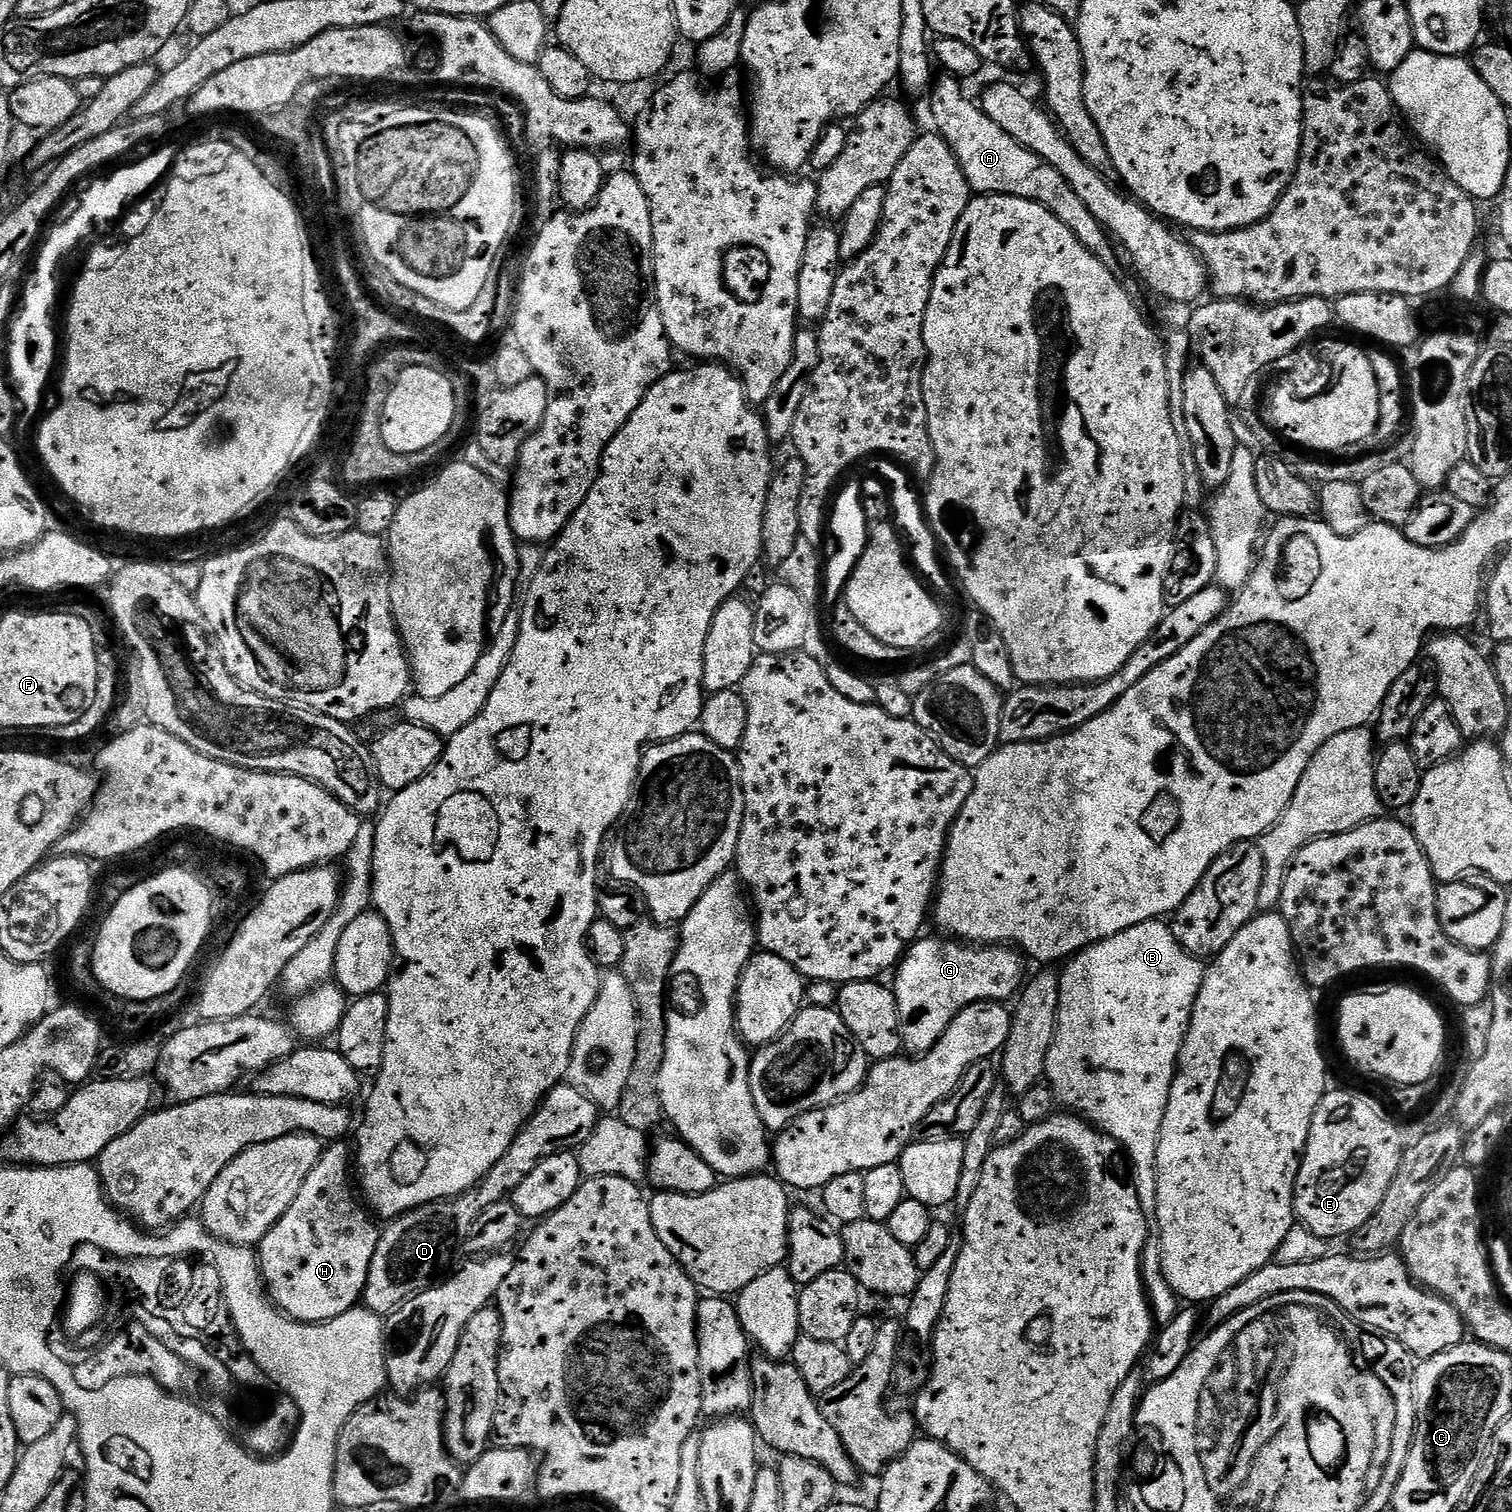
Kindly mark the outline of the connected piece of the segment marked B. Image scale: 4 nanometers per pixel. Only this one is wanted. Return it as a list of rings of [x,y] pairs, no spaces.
[[[1159,919],[1138,922],[1138,926],[1130,926],[1130,930],[1122,930],[1122,934],[1114,934],[1114,938],[1106,938],[1102,942],[1090,945],[1089,948],[1082,949],[1067,961],[1065,967],[1067,967],[1065,972],[1062,972],[1060,976],[1060,1005],[1056,1019],[1056,1033],[1054,1042],[1050,1046],[1050,1054],[1046,1054],[1046,1066],[1044,1067],[1046,1083],[1055,1092],[1057,1101],[1063,1107],[1064,1104],[1068,1107],[1065,1109],[1079,1114],[1093,1128],[1099,1128],[1100,1131],[1120,1143],[1121,1149],[1130,1161],[1130,1172],[1134,1177],[1134,1187],[1140,1199],[1140,1205],[1144,1207],[1145,1213],[1155,1213],[1156,1155],[1158,1154],[1156,1143],[1162,1130],[1162,1118],[1166,1114],[1166,1102],[1170,1102],[1170,1086],[1176,1077],[1176,1064],[1180,1061],[1180,1048],[1188,1033],[1194,1002],[1198,998],[1204,981],[1205,961],[1199,956],[1191,956],[1180,945],[1178,938],[1174,938],[1171,927],[1163,919]]]

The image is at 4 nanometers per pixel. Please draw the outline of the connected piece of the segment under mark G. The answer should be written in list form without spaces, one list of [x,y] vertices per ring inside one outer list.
[[[943,935],[927,936],[917,939],[904,953],[903,960],[894,972],[900,1037],[904,1043],[903,1051],[912,1058],[925,1056],[966,1006],[983,1000],[1011,1001],[1026,983],[1025,957],[1015,947],[979,945]]]

